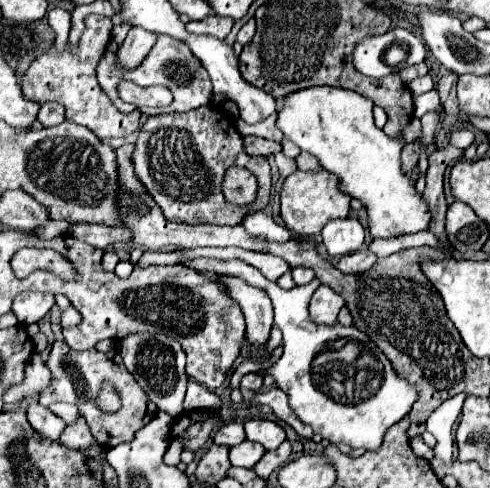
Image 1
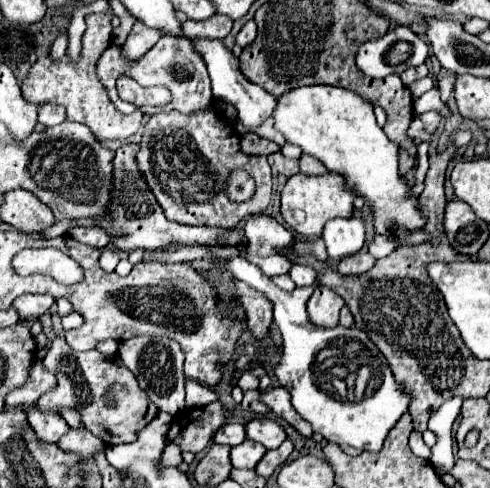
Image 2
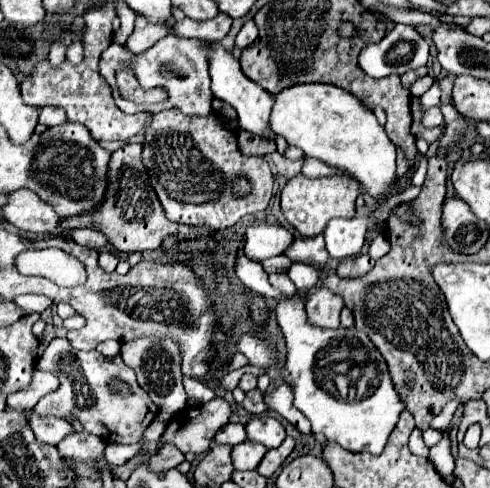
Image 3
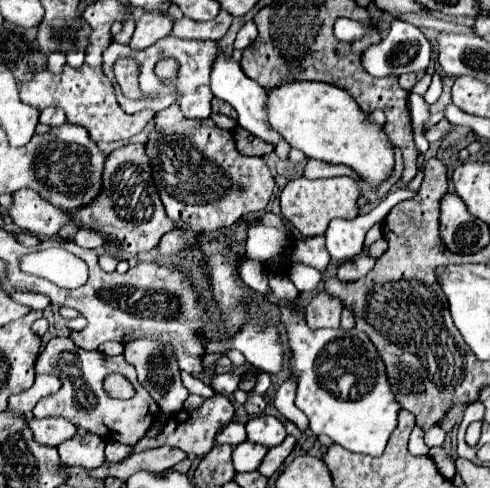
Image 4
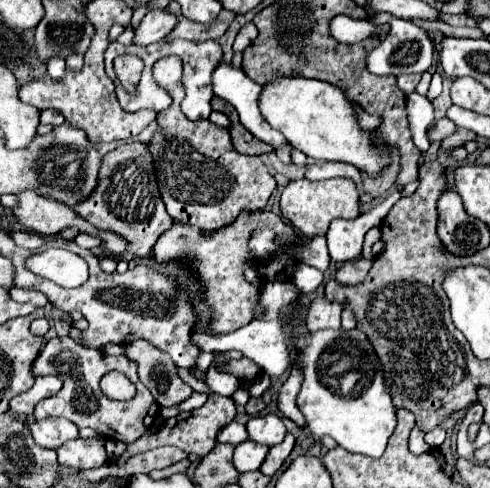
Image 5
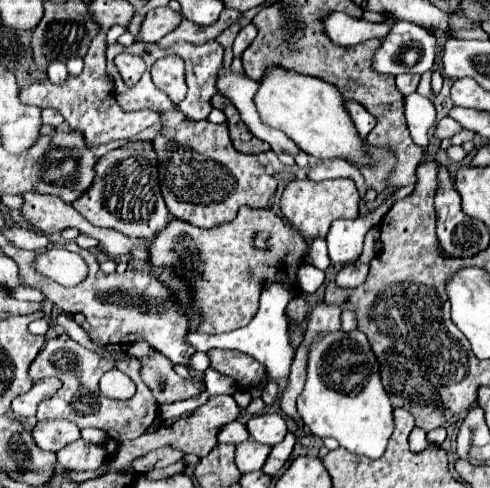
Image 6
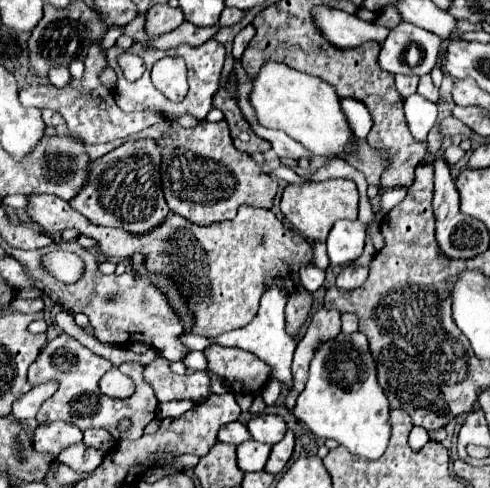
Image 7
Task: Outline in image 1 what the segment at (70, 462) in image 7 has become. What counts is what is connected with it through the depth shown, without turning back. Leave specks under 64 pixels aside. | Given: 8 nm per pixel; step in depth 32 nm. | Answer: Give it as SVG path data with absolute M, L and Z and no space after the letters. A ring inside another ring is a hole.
M80 418L74 426L66 426L64 434L60 436L60 444L72 450L80 450L84 454L90 454L90 446L96 444L96 438L90 434L84 418Z

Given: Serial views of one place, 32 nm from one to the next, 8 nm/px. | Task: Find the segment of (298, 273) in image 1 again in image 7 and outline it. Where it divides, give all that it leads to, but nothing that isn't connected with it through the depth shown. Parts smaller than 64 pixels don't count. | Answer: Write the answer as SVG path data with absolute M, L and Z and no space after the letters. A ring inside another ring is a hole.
M316 266L302 268L302 270L300 270L300 280L302 280L302 284L304 284L306 290L316 292L316 290L324 284L324 270L320 270L320 268L316 268Z

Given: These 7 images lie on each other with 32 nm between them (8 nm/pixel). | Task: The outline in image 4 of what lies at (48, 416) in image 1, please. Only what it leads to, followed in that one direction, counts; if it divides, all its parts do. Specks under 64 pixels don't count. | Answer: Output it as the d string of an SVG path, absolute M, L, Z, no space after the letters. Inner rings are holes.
M34 418L28 422L28 426L38 444L52 446L52 448L56 448L64 440L76 436L76 426L64 418L42 418L42 420Z

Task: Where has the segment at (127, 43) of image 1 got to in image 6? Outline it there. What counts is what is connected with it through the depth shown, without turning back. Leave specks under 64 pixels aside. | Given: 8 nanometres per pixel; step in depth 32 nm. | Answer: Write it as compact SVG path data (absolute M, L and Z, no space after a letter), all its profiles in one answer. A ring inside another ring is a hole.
M158 6L146 14L138 38L142 42L158 42L164 34L178 28L180 20L182 20L180 12L174 12L170 6Z

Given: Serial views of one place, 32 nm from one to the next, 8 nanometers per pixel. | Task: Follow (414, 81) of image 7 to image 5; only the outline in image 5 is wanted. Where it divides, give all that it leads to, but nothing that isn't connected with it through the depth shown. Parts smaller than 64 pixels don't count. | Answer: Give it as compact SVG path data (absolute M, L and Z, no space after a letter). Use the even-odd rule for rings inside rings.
M402 74L402 76L398 76L398 88L408 96L414 92L418 80L420 80L420 76L416 76L416 74Z

